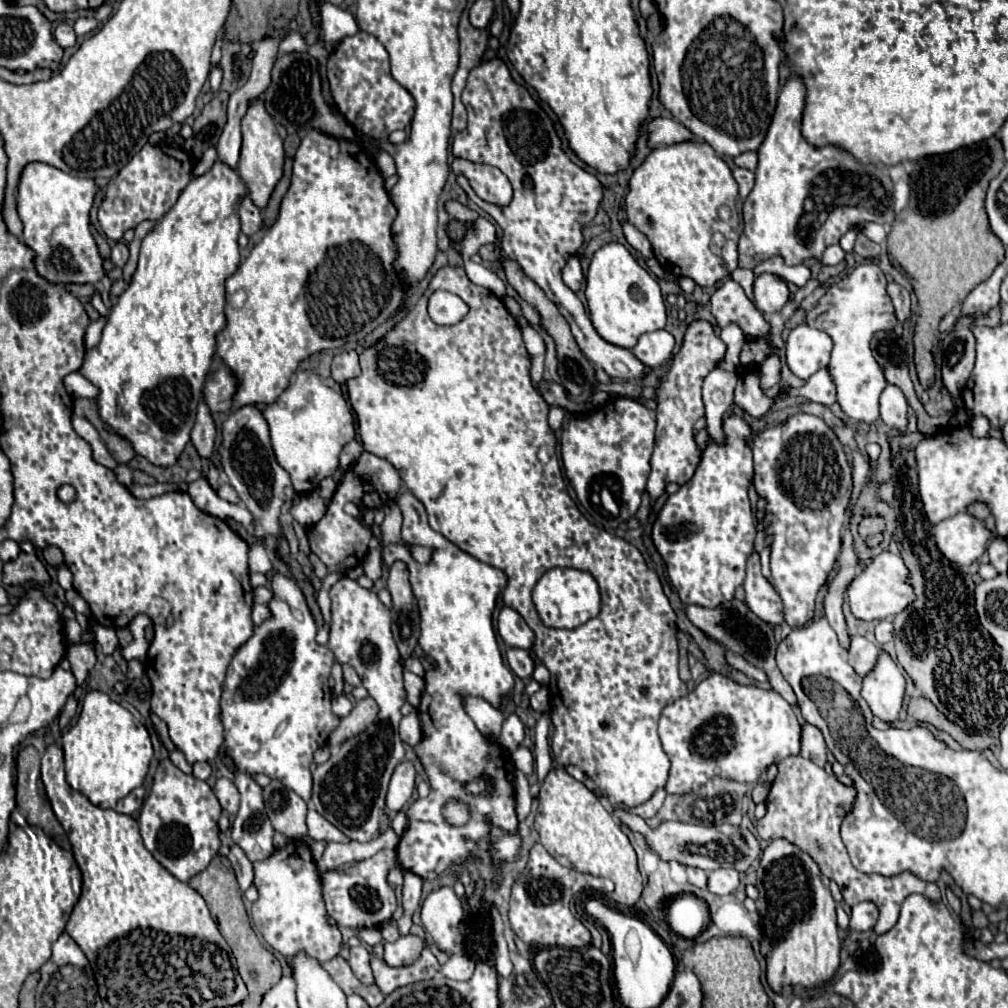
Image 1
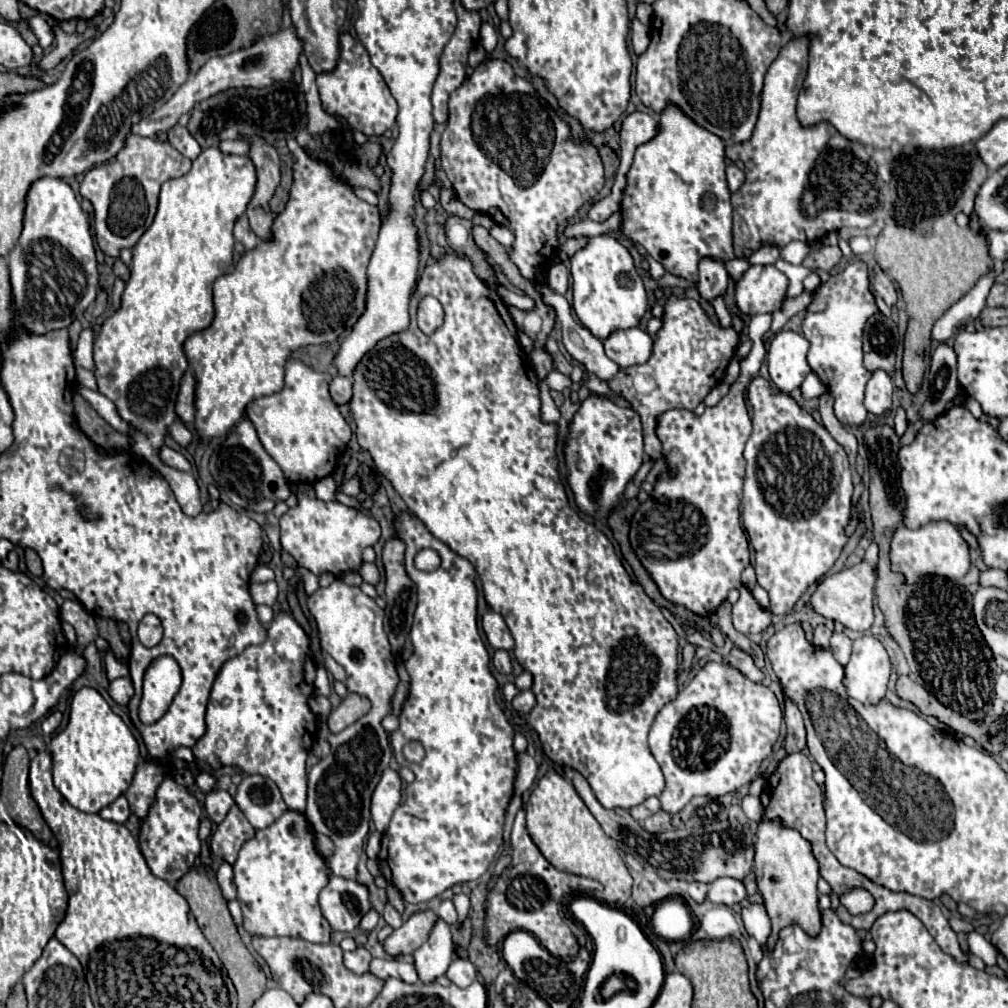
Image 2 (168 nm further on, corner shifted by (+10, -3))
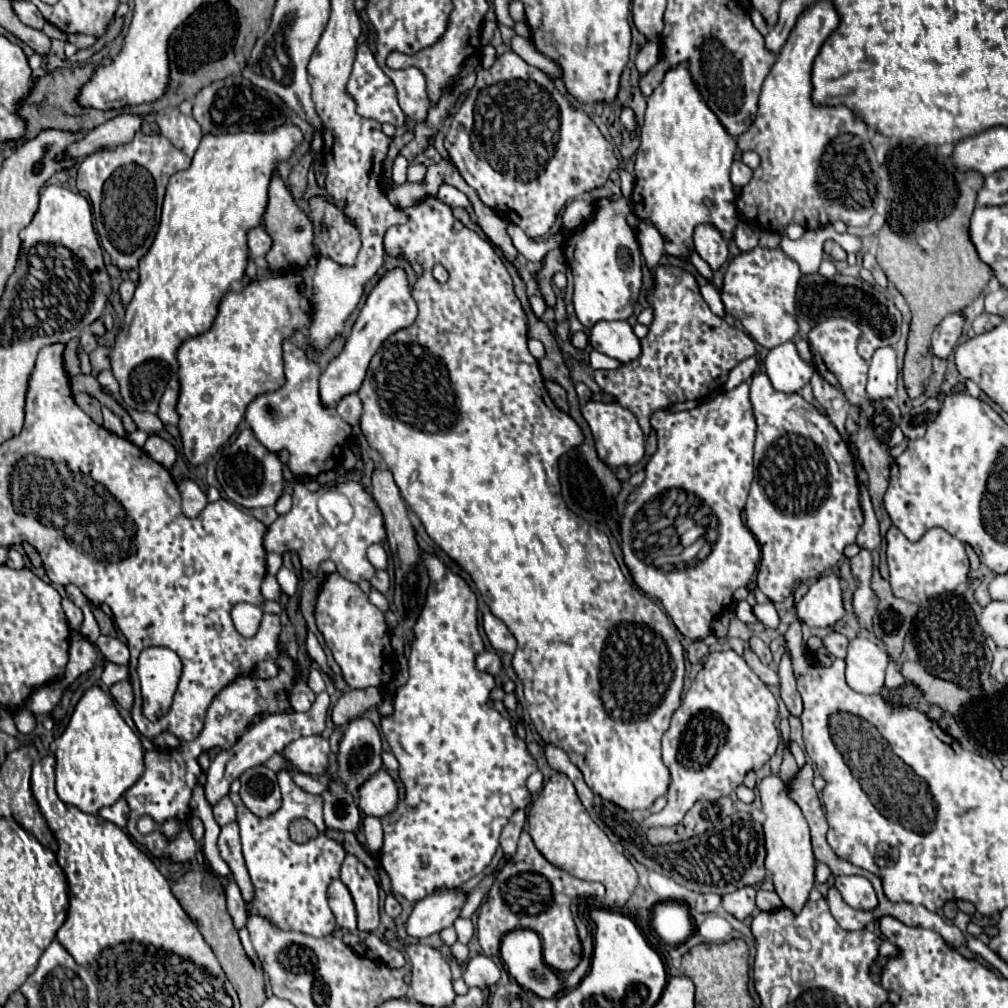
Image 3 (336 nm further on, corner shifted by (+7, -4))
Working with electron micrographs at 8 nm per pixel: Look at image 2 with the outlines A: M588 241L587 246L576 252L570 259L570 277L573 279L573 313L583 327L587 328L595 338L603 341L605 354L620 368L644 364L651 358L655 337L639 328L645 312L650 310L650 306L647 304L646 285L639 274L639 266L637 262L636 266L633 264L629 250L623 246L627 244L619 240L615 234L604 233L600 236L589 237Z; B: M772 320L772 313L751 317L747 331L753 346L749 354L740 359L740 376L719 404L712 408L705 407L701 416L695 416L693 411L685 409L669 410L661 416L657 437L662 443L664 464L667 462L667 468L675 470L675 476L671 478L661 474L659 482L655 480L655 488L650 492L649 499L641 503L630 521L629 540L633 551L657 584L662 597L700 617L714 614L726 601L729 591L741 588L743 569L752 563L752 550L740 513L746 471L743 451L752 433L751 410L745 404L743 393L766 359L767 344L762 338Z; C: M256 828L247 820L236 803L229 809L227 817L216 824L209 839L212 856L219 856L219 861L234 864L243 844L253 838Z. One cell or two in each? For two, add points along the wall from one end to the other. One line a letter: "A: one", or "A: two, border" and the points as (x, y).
A: two, border (638, 327), (614, 330), (602, 340)
B: one
C: one

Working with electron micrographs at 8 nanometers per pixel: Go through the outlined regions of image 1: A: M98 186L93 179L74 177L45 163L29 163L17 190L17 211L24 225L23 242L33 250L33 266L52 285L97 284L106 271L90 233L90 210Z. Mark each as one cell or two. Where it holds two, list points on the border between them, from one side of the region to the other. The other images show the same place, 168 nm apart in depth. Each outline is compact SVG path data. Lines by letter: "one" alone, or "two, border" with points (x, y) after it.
A: one

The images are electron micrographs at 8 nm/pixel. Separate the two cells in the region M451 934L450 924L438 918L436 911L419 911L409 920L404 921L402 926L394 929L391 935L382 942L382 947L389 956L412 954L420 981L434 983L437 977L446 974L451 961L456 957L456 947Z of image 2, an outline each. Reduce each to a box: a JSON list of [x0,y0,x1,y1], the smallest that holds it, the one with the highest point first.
[[382,911,438,956],[414,918,456,983]]

